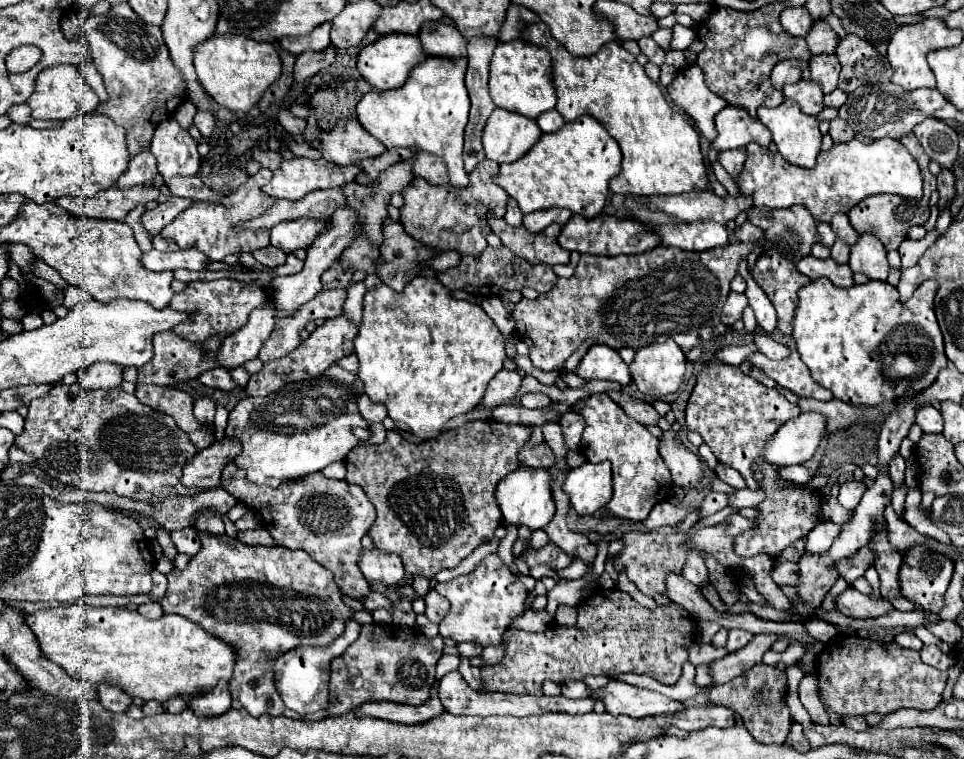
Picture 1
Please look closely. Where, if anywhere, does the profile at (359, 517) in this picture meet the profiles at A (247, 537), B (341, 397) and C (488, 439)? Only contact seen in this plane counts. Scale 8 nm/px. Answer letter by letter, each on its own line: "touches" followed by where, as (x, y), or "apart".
A: touches (271, 534)
B: touches (267, 485)
C: touches (367, 498)

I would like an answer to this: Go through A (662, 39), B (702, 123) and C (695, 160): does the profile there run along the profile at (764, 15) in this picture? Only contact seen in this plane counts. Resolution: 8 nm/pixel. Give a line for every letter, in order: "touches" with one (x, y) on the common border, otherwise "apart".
A: apart
B: touches (707, 86)
C: apart

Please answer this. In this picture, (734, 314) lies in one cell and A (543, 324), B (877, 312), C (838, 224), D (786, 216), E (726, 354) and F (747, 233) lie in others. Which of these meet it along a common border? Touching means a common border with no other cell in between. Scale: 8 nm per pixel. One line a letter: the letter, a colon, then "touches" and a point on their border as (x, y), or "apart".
A: touches (721, 311)
B: apart
C: apart
D: apart
E: apart
F: apart

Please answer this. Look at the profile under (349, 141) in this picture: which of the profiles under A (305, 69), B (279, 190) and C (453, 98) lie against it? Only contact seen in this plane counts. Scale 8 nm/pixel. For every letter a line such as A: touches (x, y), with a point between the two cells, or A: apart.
A: apart
B: touches (338, 164)
C: touches (371, 134)

